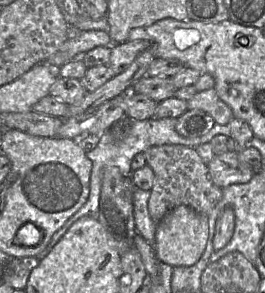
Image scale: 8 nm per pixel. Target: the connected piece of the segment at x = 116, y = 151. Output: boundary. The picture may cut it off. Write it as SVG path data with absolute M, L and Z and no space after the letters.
M176 118L148 119L142 121L132 120L129 133L122 140L115 139L110 131L105 131L102 135L100 135L99 142L95 148L86 153L86 157L92 162L90 188L87 201L65 222L65 224L59 230L55 232L48 245L55 246L62 236L67 232L70 226L79 218L83 216L90 216L98 219L102 175L105 168L117 167L122 175L130 176L132 173L131 161L133 157L138 153L143 153L150 147L161 145L181 145L195 149L199 145L209 143L216 135L225 135L231 137L231 132L228 125L219 125L215 123L213 128L206 134L200 137L186 138L177 133L175 130L175 124Z

